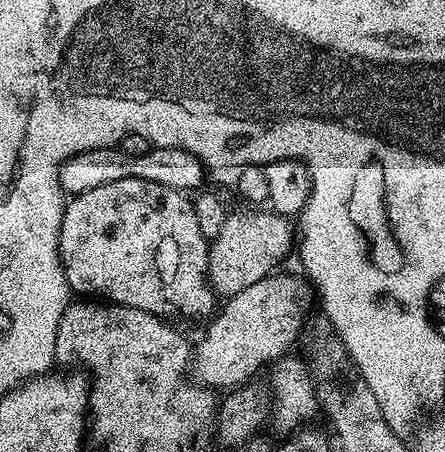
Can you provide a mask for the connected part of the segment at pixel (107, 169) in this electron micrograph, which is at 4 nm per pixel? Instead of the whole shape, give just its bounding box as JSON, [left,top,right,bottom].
[61,146,207,197]

